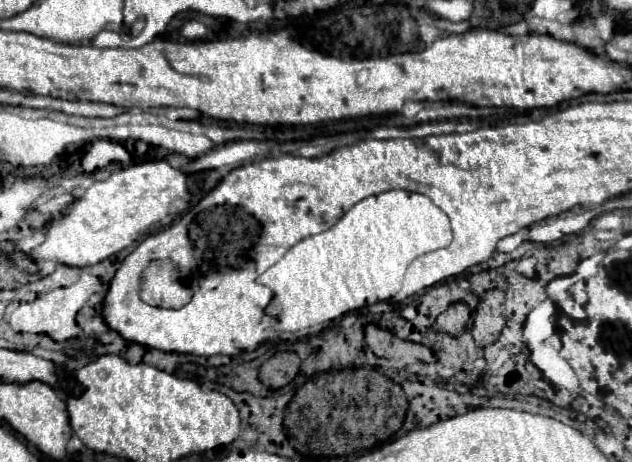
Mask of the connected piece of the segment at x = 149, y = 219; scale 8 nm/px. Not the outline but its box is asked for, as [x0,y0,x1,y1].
[31,161,191,267]

